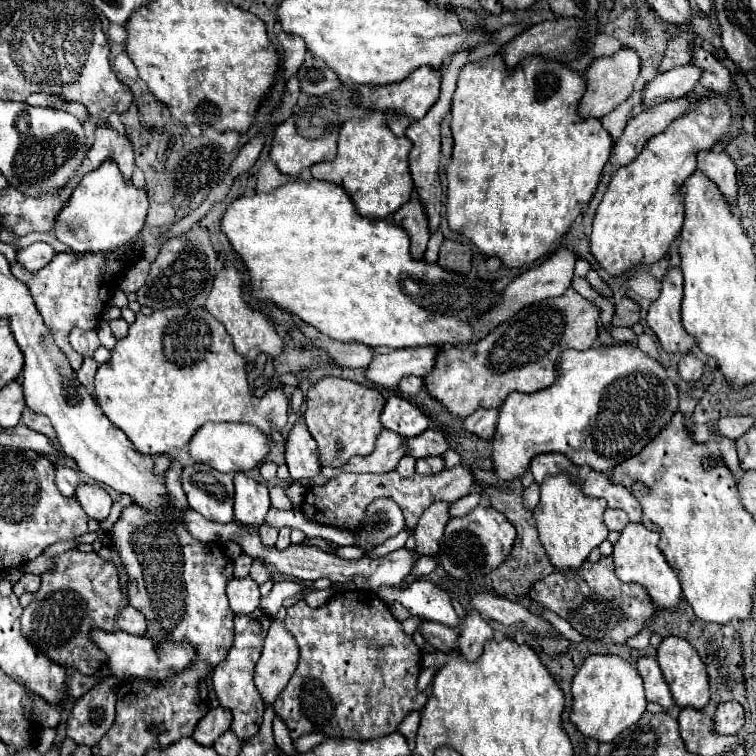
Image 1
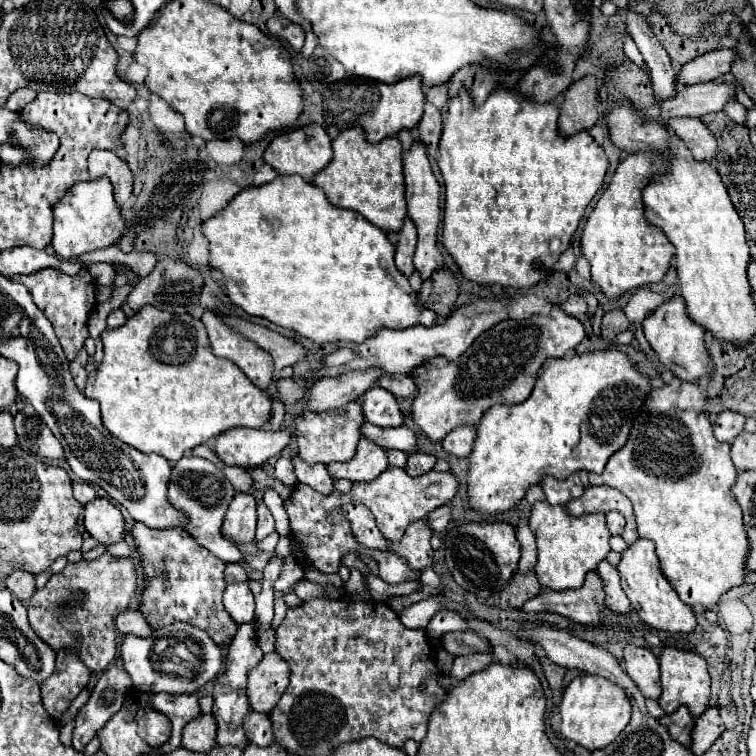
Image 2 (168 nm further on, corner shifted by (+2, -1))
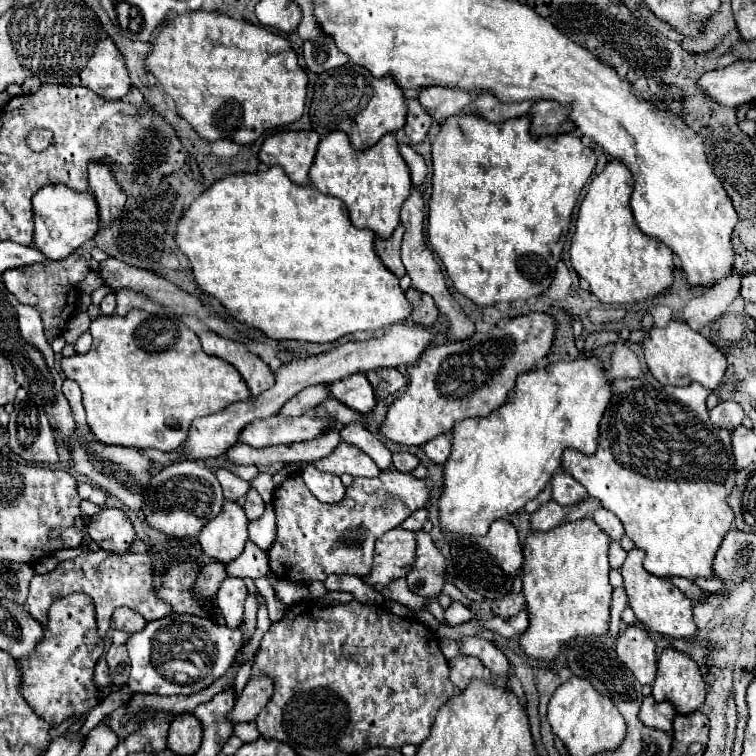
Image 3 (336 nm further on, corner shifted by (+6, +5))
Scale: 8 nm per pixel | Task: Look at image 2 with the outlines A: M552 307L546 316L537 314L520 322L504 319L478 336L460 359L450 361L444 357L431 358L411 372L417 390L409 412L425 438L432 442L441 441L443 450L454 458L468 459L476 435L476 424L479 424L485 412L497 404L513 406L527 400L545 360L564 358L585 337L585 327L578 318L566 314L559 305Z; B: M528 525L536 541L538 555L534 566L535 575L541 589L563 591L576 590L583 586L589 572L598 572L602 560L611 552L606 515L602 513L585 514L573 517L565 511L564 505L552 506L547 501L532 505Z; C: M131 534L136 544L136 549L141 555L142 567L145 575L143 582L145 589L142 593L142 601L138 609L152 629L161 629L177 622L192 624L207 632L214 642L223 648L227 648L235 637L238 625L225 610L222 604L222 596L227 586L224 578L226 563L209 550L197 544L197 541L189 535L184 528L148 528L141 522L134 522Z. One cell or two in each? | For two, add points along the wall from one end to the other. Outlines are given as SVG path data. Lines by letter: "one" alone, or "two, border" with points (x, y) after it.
A: two, border (475, 426), (471, 424), (460, 425), (441, 441)
B: one
C: one

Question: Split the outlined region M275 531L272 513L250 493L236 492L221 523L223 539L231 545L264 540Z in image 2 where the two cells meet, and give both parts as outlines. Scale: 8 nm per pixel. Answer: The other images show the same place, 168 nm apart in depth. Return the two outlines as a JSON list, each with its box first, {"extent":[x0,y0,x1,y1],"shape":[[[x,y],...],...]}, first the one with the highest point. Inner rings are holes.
[{"extent":[221,493,257,546],"shape":[[[235,493],[221,523],[223,539],[234,546],[255,542],[257,503],[250,493]]]},{"extent":[255,503,275,542],"shape":[[[257,503],[257,524],[255,533],[255,542],[264,540],[267,536],[270,536],[275,531],[275,524],[272,513],[269,508],[265,506],[265,503]]]}]

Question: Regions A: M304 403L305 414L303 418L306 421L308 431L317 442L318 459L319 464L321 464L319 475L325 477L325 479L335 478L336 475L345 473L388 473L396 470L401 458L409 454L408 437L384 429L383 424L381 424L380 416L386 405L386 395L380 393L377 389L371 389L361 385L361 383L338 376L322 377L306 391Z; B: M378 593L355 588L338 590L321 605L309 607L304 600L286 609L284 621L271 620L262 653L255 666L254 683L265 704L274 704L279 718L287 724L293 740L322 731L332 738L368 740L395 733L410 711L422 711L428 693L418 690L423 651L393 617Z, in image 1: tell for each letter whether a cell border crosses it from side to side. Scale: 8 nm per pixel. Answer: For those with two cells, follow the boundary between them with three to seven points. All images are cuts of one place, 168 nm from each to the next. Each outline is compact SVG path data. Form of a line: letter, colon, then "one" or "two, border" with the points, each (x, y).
A: two, border (383, 429), (375, 439), (374, 449), (368, 454), (354, 455), (341, 466), (321, 468)
B: two, border (284, 621), (284, 626), (292, 634), (298, 647), (298, 657), (294, 671), (274, 703)

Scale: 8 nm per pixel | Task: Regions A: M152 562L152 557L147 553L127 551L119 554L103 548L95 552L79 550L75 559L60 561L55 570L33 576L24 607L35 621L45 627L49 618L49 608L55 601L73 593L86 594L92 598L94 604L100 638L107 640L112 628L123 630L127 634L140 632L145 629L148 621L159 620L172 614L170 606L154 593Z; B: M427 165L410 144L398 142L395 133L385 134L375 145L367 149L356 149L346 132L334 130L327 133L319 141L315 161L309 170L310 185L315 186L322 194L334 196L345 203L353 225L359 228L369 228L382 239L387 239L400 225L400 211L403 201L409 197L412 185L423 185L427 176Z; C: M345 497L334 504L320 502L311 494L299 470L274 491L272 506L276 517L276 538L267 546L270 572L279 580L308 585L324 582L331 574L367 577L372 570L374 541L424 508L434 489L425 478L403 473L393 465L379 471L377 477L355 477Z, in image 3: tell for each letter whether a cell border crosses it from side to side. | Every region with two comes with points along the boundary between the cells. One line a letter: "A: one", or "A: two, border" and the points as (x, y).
A: two, border (147, 621), (139, 613), (127, 606), (119, 606), (111, 614), (113, 627)
B: two, border (398, 142), (398, 151), (406, 163), (412, 184)
C: one

